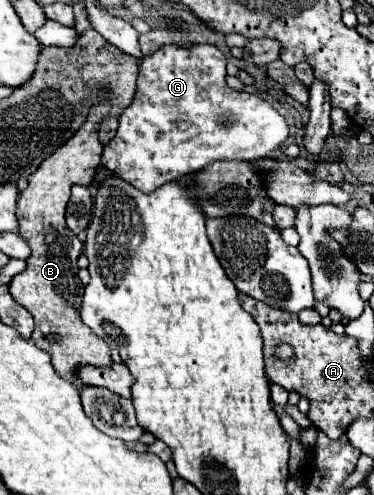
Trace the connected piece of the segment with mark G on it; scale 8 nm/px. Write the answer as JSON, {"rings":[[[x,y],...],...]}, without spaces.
{"rings":[[[166,45],[140,61],[136,95],[120,115],[114,139],[104,145],[102,167],[132,183],[140,191],[150,193],[168,181],[194,175],[214,161],[262,159],[280,149],[290,135],[286,117],[258,95],[230,89],[226,85],[226,65],[224,53],[214,45],[192,45],[192,49]]]}

